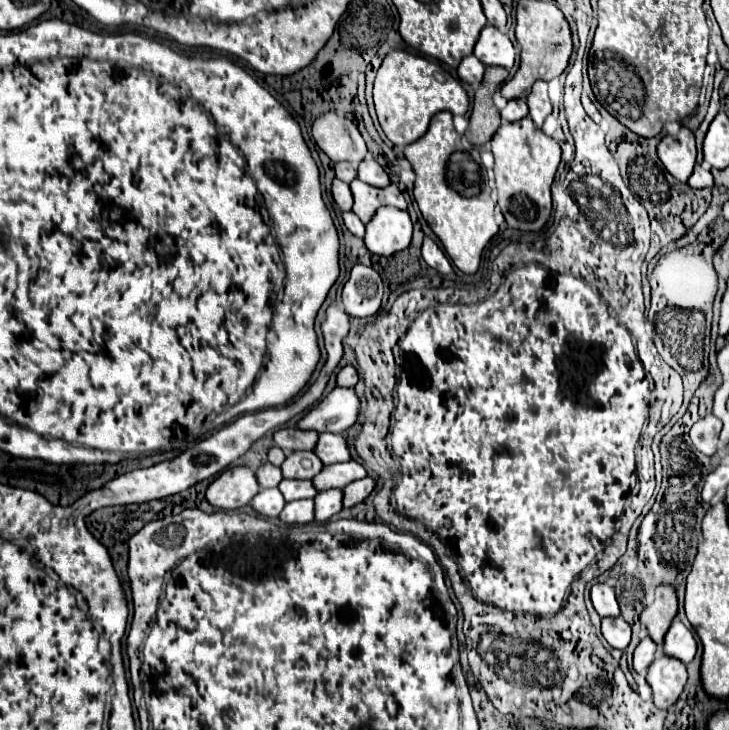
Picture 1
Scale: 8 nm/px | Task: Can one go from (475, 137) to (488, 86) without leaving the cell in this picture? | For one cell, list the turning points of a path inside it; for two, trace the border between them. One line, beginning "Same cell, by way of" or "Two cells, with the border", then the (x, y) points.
Same cell, by way of (478, 112)

